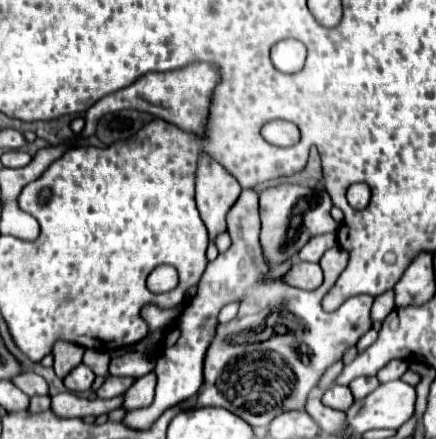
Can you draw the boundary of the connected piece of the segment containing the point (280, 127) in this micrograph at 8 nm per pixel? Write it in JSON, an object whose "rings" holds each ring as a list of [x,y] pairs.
{"rings":[[[273,120],[273,122],[267,122],[261,132],[265,132],[265,138],[271,140],[267,136],[267,132],[277,132],[277,140],[281,140],[281,146],[293,146],[299,142],[301,134],[299,134],[299,128],[291,122],[285,122],[285,120]]]}

